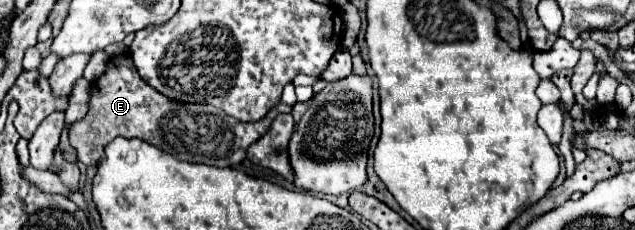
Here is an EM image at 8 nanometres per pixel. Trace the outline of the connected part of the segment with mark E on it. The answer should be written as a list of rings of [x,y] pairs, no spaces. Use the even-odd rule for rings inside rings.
[[[129,54],[113,56],[107,62],[105,74],[91,86],[89,114],[69,132],[71,146],[77,150],[79,162],[83,162],[85,166],[97,166],[105,158],[105,146],[113,138],[123,136],[149,142],[181,162],[233,168],[247,156],[247,148],[265,132],[269,132],[273,118],[293,110],[293,106],[279,104],[263,120],[245,124],[227,116],[219,108],[207,104],[183,104],[159,94],[157,90],[147,86],[131,66],[135,64]]]

